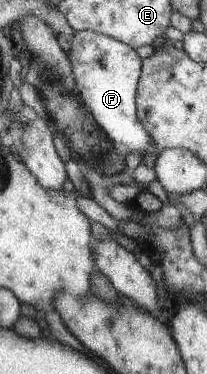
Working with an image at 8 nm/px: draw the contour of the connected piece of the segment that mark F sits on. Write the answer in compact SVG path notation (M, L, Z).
M94 30L75 31L70 42L72 48L66 52L66 56L70 60L76 88L86 110L94 116L96 124L112 143L117 144L126 154L148 154L155 142L146 132L144 124L138 120L136 93L143 60L136 49Z

